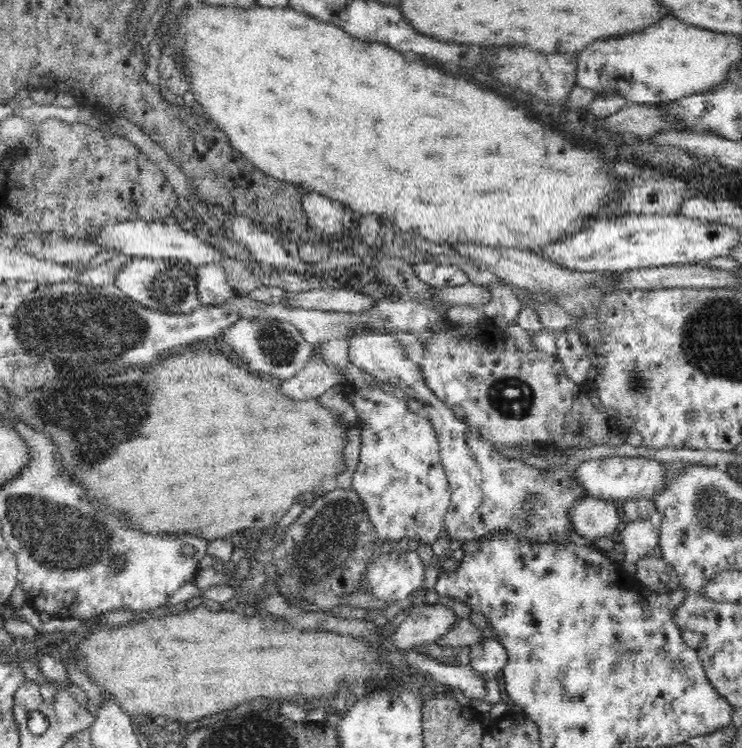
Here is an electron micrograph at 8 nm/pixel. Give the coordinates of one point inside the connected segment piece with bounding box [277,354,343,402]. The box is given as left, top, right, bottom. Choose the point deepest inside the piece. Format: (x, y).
(315, 378)

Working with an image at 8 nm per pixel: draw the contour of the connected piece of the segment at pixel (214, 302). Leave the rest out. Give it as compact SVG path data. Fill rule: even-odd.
M217 264L199 266L196 282L201 306L224 306L236 297L234 289L226 279L226 271Z

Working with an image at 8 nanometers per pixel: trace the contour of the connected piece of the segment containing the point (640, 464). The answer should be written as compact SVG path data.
M614 456L613 458L598 458L582 460L574 463L576 470L576 485L586 493L586 497L610 501L650 500L658 488L664 488L661 462L647 458L628 458Z

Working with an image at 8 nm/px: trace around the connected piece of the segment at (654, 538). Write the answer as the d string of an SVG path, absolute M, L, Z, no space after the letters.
M648 518L628 522L621 536L620 549L625 555L622 565L629 573L634 572L635 562L640 557L650 556L650 552L659 546L658 532Z

